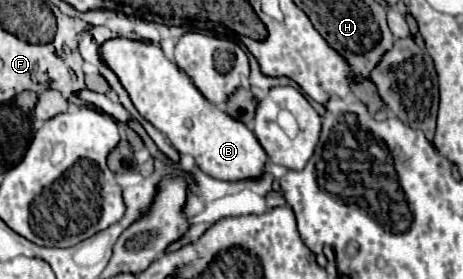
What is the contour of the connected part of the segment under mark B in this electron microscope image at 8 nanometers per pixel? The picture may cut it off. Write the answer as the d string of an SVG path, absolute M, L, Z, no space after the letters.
M116 37L104 41L98 47L98 53L102 63L116 73L122 87L128 91L138 113L160 133L168 135L180 153L192 155L204 173L226 181L260 177L264 171L266 153L260 147L256 135L240 121L230 119L230 115L210 103L194 87L192 79L176 63L166 59L158 45Z

